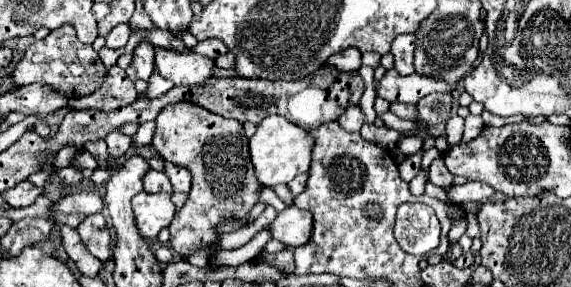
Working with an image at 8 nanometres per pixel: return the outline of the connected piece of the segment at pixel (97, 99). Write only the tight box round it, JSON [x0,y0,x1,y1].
[69,65,137,111]

